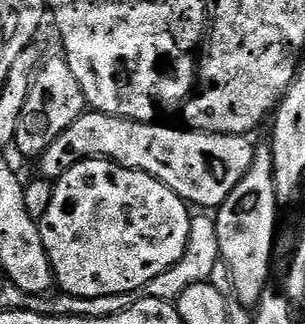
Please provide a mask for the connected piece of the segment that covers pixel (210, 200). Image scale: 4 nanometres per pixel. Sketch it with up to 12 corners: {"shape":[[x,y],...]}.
{"shape":[[99,110],[38,155],[56,180],[106,158],[217,208],[252,168],[244,134]]}

